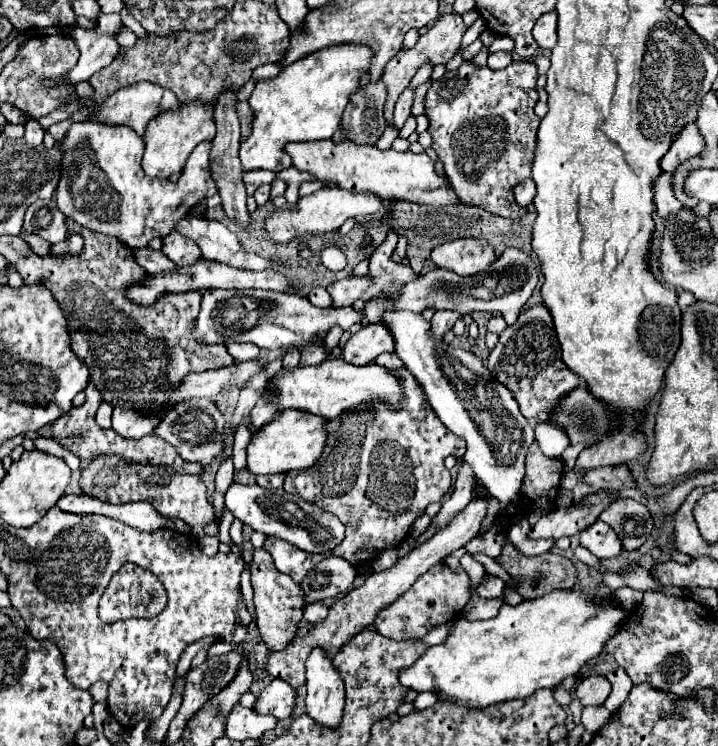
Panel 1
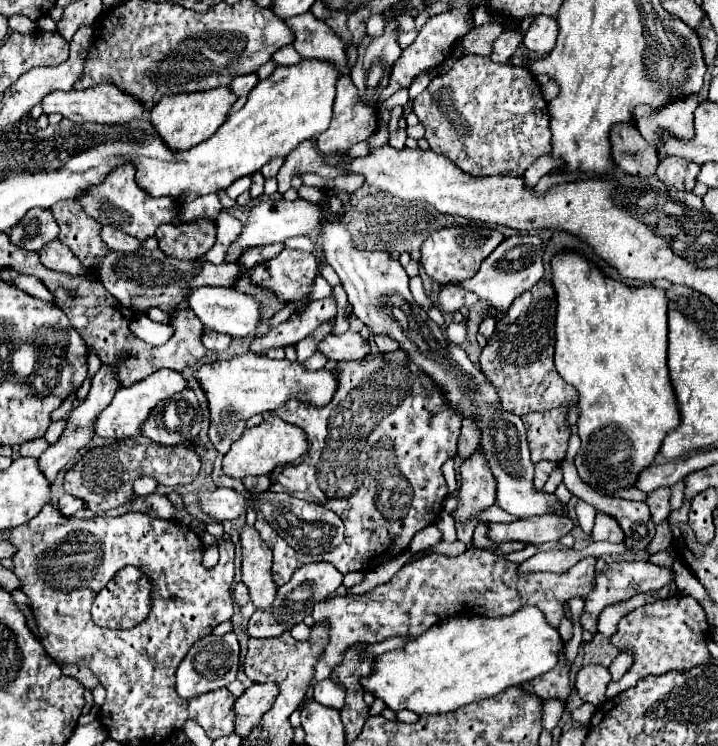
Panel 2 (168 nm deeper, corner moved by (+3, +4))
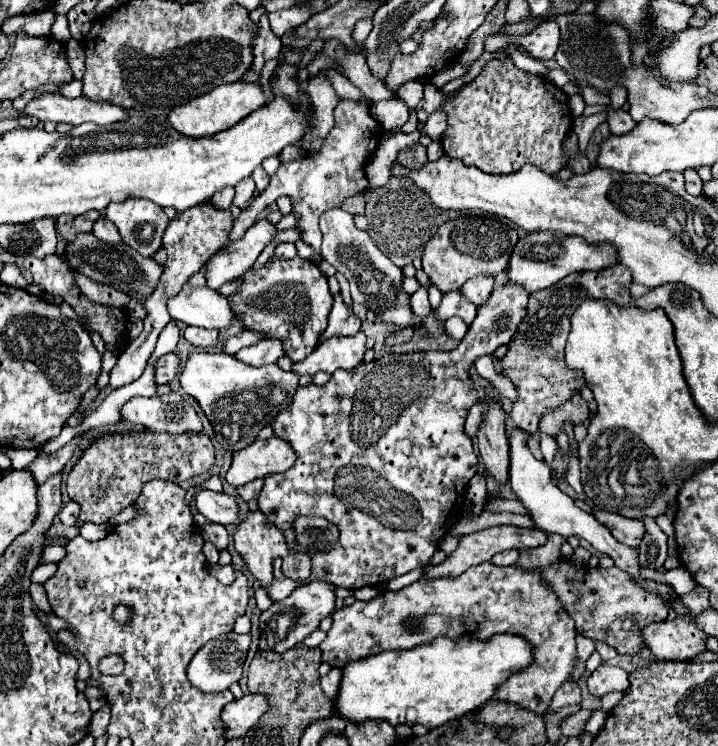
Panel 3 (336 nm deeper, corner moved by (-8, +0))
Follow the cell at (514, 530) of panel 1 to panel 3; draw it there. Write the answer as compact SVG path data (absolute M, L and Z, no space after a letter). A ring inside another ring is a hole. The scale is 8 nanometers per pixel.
M507 550L507 552L495 554L495 556L491 558L491 564L495 564L495 566L511 566L511 564L515 564L517 558L519 558L519 556L517 556L517 550Z

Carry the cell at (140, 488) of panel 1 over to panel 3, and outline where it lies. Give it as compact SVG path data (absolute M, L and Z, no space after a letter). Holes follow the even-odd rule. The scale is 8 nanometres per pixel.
M125 432L125 434L105 434L97 436L91 446L81 454L81 458L73 464L69 476L67 476L67 494L73 502L81 506L81 514L77 516L77 526L83 526L87 522L93 524L105 524L115 514L119 514L123 508L131 506L137 496L141 494L141 488L151 480L171 480L175 484L181 484L201 472L207 472L215 462L213 454L213 442L205 432L201 434L177 434L171 436L167 432Z

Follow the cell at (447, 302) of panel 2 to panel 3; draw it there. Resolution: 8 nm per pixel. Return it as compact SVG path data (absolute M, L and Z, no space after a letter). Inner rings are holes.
M473 276L471 280L467 280L467 284L463 284L461 292L465 294L467 300L471 300L475 306L479 306L491 294L493 282L495 282L493 276Z

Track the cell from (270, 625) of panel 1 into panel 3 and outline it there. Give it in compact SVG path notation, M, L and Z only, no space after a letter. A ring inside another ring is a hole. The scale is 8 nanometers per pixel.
M249 510L237 526L233 540L249 572L267 588L273 576L271 562L279 556L279 548L285 542L283 532L261 510Z

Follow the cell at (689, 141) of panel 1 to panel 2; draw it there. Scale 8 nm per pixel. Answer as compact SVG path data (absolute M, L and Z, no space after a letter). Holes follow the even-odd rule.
M686 96L684 100L678 100L678 104L668 104L656 112L650 108L636 108L636 128L654 150L664 134L678 140L690 140L694 136L696 106L698 96Z

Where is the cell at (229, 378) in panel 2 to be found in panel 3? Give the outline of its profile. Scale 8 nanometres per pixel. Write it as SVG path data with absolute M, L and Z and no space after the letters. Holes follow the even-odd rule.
M191 352L181 376L179 376L181 388L185 394L193 396L199 406L203 408L205 416L209 418L217 442L231 452L243 450L251 442L257 440L257 434L267 422L273 420L273 388L279 388L285 394L285 400L277 406L277 412L287 408L289 402L295 396L299 376L295 372L283 372L277 364L267 364L261 368L251 368L245 364L239 364L229 354L223 352Z

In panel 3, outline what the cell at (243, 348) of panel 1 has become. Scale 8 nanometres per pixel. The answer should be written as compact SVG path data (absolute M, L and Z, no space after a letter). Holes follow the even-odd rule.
M187 326L185 328L185 340L191 342L197 348L209 348L217 342L217 334L215 330L207 330L207 328L195 328L195 326Z

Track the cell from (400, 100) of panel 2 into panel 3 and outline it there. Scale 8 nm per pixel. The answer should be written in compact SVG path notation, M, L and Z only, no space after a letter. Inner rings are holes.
M383 100L383 102L373 102L371 104L371 116L385 128L401 128L407 118L409 118L409 110L405 106L403 100Z

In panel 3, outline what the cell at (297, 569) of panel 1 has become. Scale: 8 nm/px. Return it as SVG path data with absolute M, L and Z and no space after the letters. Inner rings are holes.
M505 282L477 308L475 322L453 352L385 354L379 360L359 364L353 370L335 372L325 386L309 384L297 388L289 408L279 412L271 426L277 438L291 444L297 460L287 472L265 476L265 486L257 498L259 508L285 532L291 548L301 550L293 532L293 520L299 514L329 518L331 524L339 528L339 540L329 552L313 555L313 572L303 582L285 578L281 572L281 558L275 558L273 582L267 588L273 602L281 602L297 586L311 580L323 580L335 588L355 590L363 586L381 586L391 578L429 564L439 550L443 536L461 520L467 502L467 484L479 468L473 440L465 434L467 410L477 402L469 368L481 354L493 354L499 346L509 344L525 316L527 300L529 292L523 290L523 286Z

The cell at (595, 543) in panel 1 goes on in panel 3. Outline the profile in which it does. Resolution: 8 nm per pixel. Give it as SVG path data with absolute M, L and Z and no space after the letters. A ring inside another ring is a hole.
M597 512L597 520L611 530L615 540L619 540L625 546L639 548L643 534L645 534L645 524L641 520L629 520L623 516L615 516L609 512Z

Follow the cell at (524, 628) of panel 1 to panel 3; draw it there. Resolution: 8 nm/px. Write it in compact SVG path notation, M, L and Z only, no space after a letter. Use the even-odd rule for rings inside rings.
M497 634L489 642L453 642L441 636L413 652L383 652L359 658L343 668L335 712L353 724L387 720L391 726L421 724L431 730L481 708L511 672L531 662L529 648L527 640L511 634Z

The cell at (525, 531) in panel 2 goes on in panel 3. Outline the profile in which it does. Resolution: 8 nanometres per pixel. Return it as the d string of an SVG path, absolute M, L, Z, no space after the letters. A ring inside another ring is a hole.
M495 526L495 528L487 528L481 532L473 532L461 538L459 546L455 552L451 552L441 564L429 564L423 572L425 578L443 578L443 576L459 576L463 574L467 568L483 564L487 560L491 560L493 554L497 552L505 552L505 550L523 550L523 548L535 548L545 544L547 540L547 532L543 530L525 530L525 528L515 528L515 526Z

